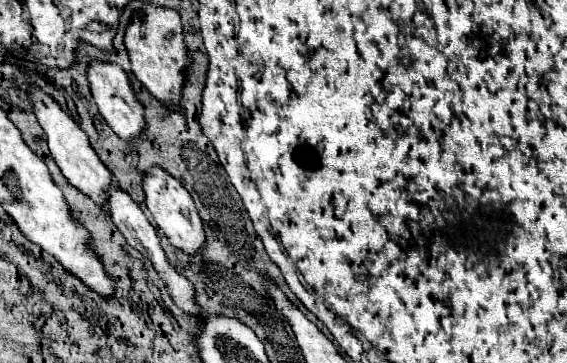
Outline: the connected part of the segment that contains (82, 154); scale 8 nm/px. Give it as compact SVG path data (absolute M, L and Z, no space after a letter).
M38 89L30 91L30 99L34 101L34 109L36 109L36 117L46 133L48 139L48 147L50 147L50 155L56 161L56 165L60 167L62 175L66 177L66 181L76 187L78 191L82 191L84 195L92 197L92 201L106 213L110 215L110 207L108 207L108 193L104 191L104 187L108 183L112 183L112 173L106 169L106 165L96 157L96 151L90 147L90 141L86 137L86 133L58 107L58 103L48 97L46 93L40 93Z

